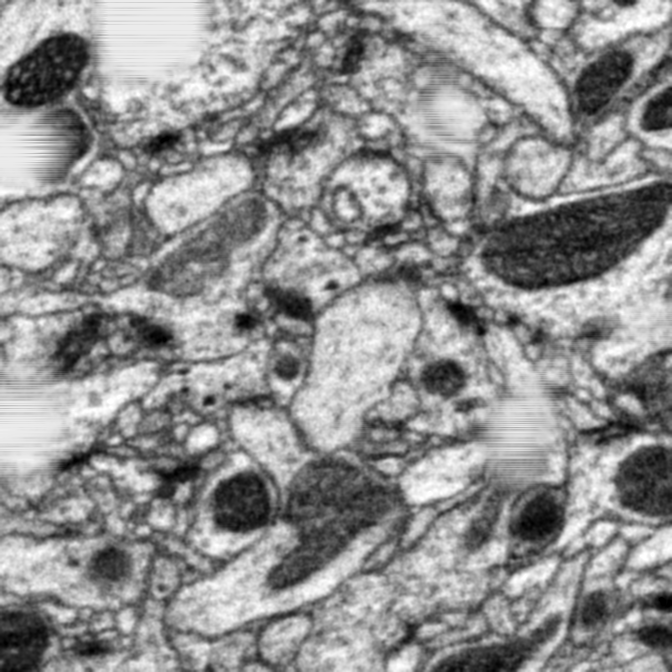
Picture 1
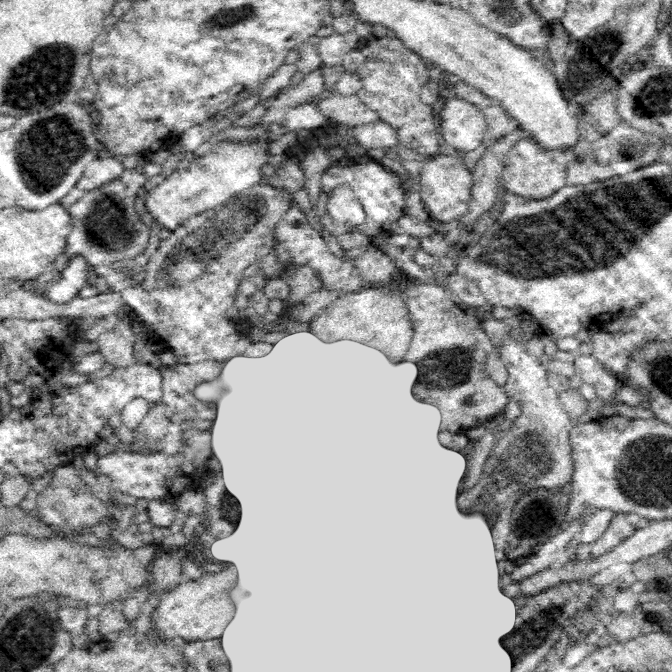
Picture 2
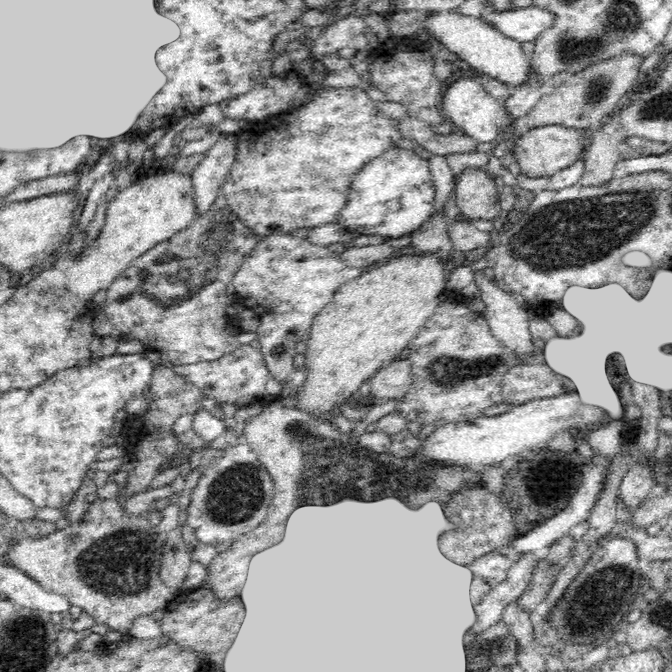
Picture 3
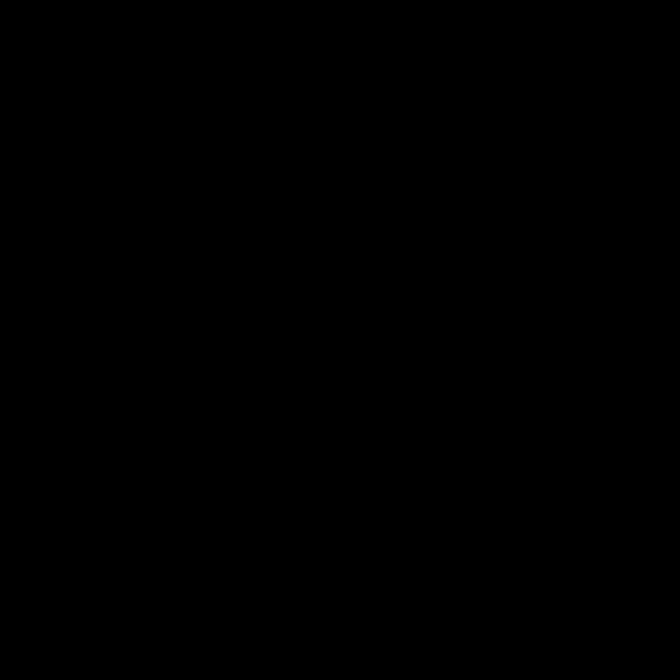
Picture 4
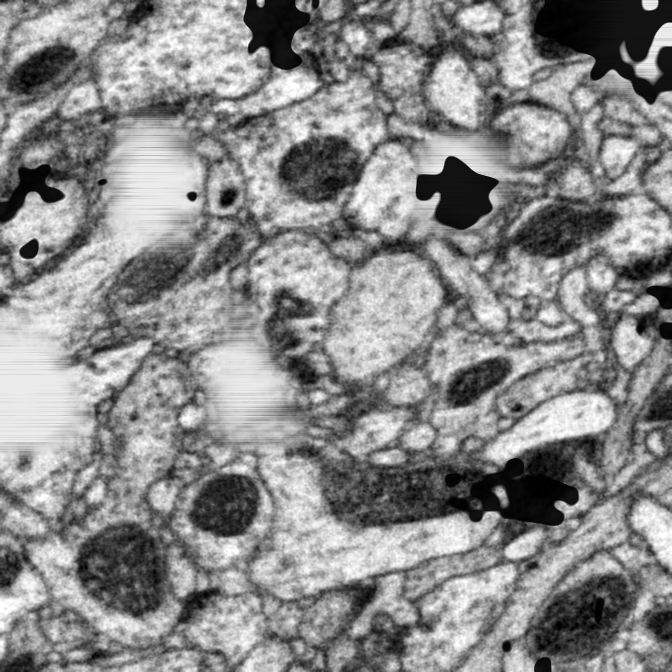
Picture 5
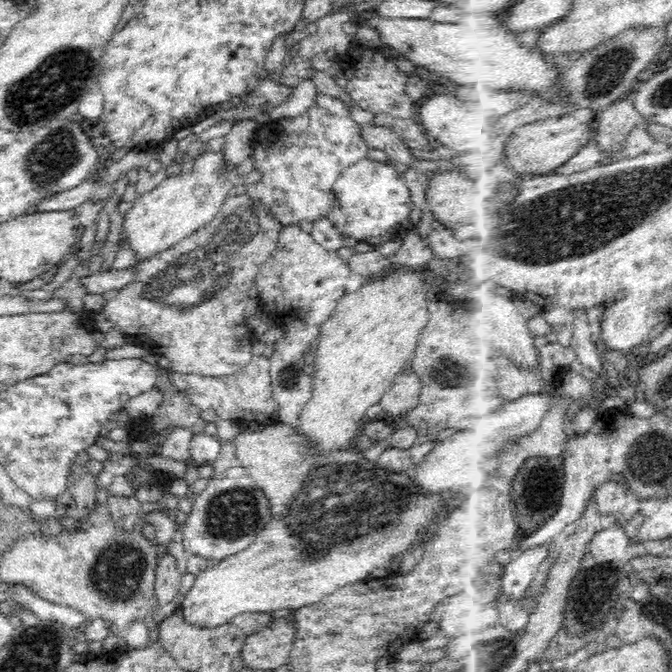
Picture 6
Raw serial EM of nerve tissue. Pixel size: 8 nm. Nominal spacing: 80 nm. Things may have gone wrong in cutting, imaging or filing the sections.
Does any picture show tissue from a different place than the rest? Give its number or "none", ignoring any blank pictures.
none

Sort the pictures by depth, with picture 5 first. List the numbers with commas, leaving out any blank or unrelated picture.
5, 3, 6, 1, 2

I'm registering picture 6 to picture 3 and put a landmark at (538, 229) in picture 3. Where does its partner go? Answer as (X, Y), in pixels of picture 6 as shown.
(532, 219)

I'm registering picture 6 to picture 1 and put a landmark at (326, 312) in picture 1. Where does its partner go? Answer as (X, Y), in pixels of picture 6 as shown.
(327, 321)

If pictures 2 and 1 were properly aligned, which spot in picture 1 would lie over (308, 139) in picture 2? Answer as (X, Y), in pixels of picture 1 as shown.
(302, 140)

